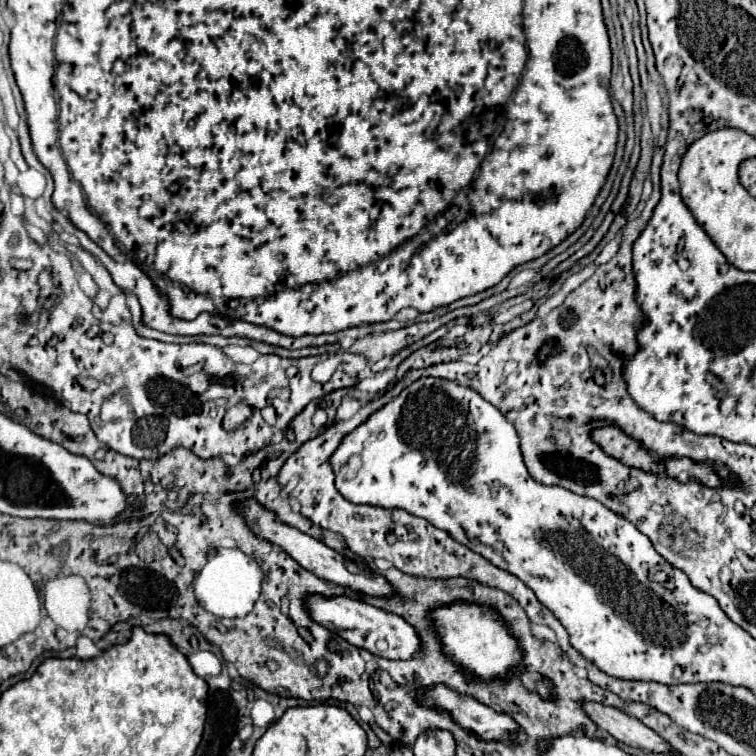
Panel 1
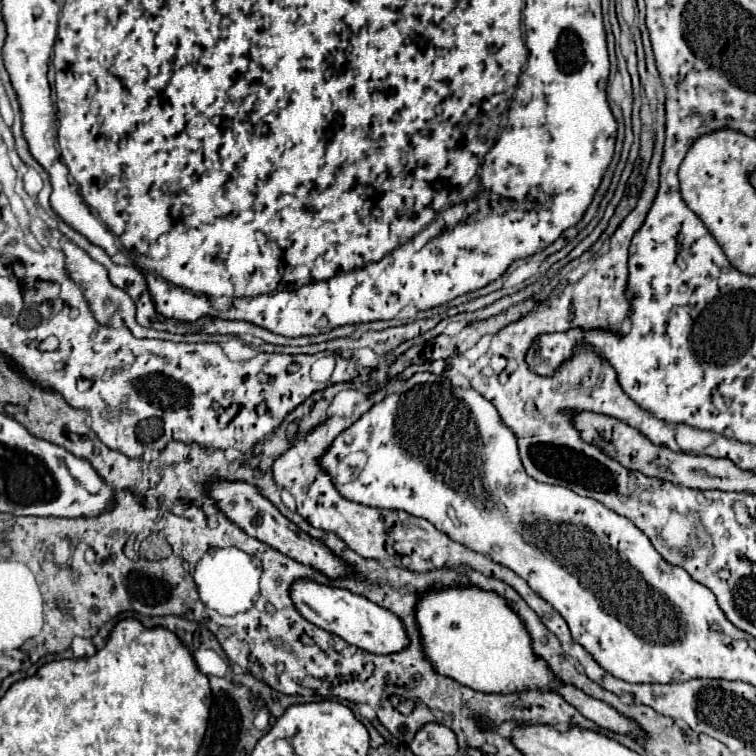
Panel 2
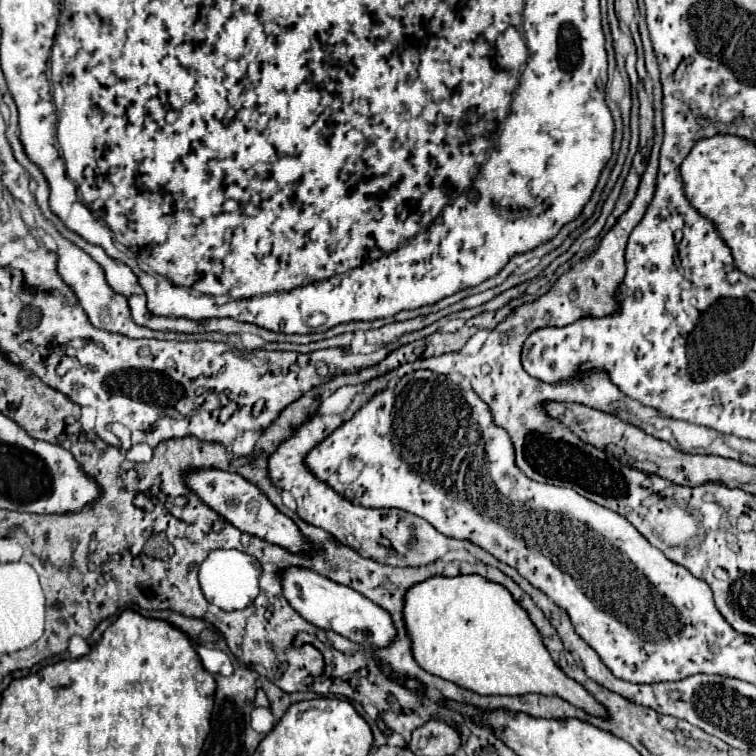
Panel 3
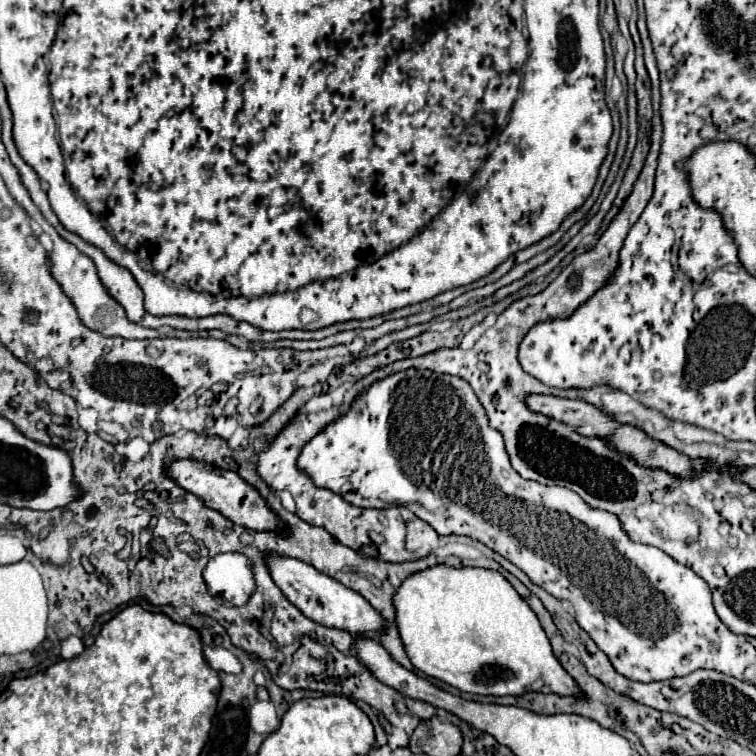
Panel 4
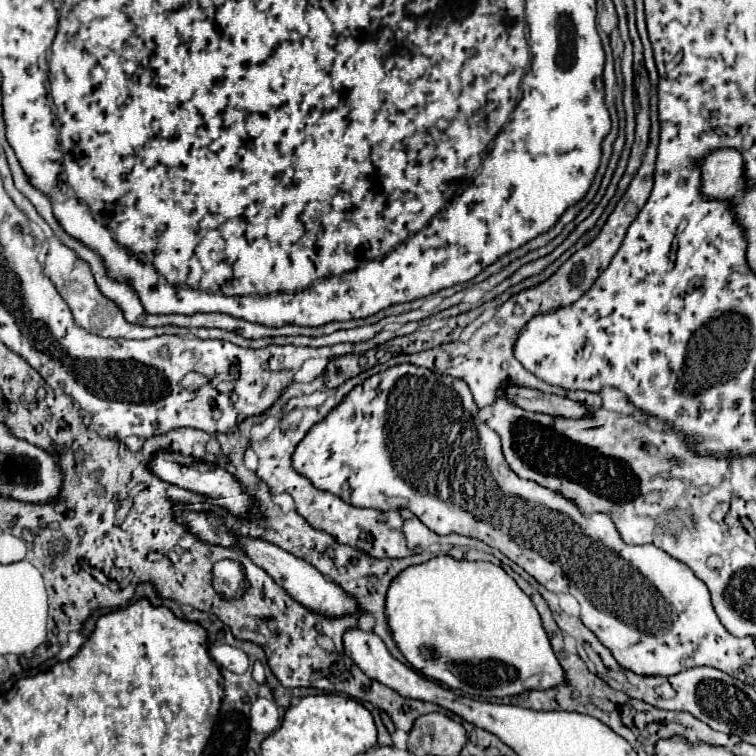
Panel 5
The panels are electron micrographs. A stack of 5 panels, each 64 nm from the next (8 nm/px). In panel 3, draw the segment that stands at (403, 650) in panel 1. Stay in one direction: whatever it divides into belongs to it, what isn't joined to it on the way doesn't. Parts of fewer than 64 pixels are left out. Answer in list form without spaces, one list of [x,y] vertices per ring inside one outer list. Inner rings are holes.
[[[288,568],[288,572],[282,572],[282,586],[290,606],[304,620],[322,630],[332,630],[356,644],[366,644],[372,648],[388,648],[396,638],[396,626],[392,622],[392,616],[348,586],[336,584],[306,568]]]

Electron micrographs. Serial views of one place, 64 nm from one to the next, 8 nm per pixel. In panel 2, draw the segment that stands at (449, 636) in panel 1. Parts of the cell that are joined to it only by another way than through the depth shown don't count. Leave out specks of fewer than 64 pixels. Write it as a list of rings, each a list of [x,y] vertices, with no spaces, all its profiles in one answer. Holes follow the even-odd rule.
[[[444,588],[440,592],[426,592],[416,606],[416,620],[426,656],[440,674],[452,676],[460,684],[478,692],[508,694],[526,688],[558,690],[582,716],[596,722],[600,728],[630,736],[638,742],[646,738],[644,730],[634,720],[622,716],[612,706],[572,688],[572,684],[560,684],[560,680],[548,672],[548,664],[534,656],[524,624],[516,612],[504,604],[504,598],[496,596],[496,592],[484,592],[480,588]]]

